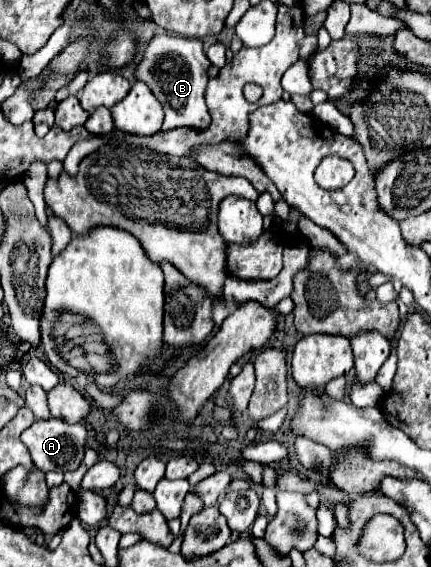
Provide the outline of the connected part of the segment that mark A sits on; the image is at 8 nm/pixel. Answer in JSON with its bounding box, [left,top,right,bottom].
[20,418,86,472]

